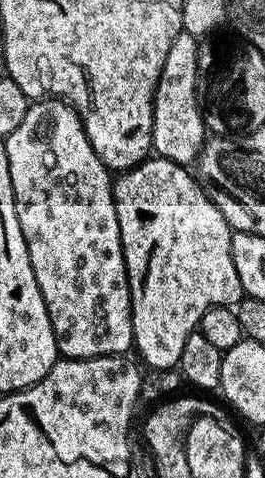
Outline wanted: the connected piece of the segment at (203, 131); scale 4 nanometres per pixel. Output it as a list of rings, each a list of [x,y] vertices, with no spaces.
[[[181,31],[169,46],[169,58],[159,75],[159,85],[155,88],[153,116],[153,142],[151,147],[156,157],[174,164],[191,166],[199,159],[203,142],[208,139],[207,123],[203,121],[199,92],[199,50],[201,44],[196,37]]]

